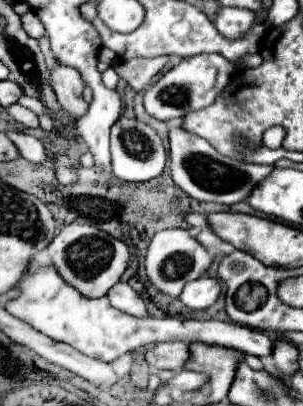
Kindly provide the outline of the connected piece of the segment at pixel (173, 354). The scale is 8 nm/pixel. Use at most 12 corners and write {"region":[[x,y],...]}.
{"region":[[161,342],[147,352],[149,366],[179,372],[189,356],[185,342]]}

